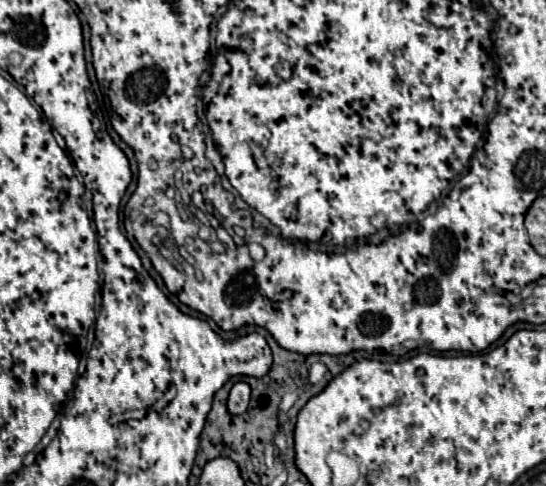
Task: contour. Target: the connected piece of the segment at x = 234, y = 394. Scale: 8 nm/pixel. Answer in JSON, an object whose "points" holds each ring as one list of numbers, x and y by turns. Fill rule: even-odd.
{"points":[[238,381,228,397,228,411,232,415,242,415,248,409,248,401,250,401,250,387,244,381]]}

